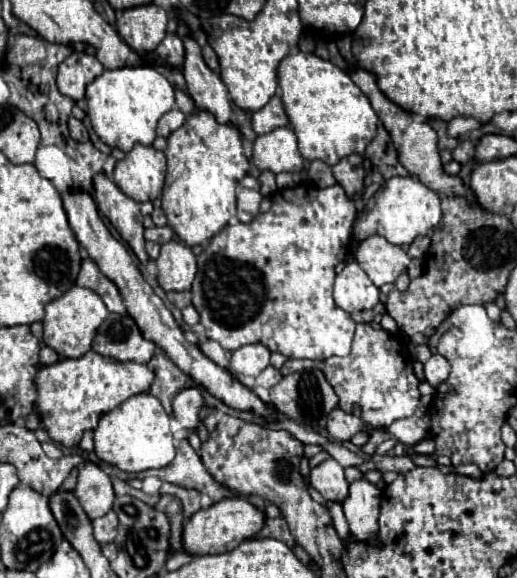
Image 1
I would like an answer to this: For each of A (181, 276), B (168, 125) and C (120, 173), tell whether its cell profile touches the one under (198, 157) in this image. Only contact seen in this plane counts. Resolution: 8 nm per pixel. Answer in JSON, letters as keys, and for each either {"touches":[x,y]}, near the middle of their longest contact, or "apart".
{"A":{"touches":[184,243]},"B":{"touches":[178,128]},"C":{"touches":[165,173]}}

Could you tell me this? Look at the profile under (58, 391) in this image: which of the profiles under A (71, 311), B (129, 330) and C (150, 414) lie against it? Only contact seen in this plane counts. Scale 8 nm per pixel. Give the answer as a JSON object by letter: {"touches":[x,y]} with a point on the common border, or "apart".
{"A":{"touches":[75,357]},"B":{"touches":[116,359]},"C":{"touches":[117,405]}}

